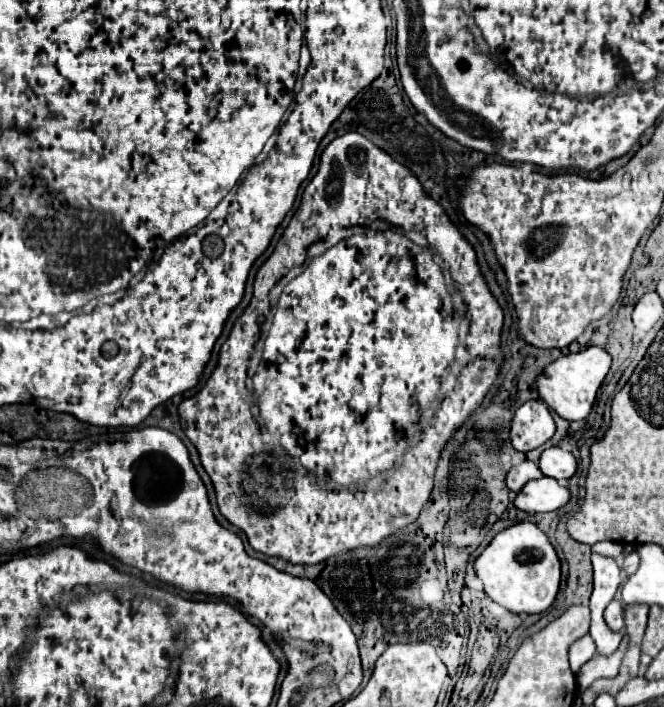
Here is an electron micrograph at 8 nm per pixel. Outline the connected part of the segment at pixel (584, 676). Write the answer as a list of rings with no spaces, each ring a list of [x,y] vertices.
[[[627,635],[623,637],[623,643],[621,647],[617,649],[615,655],[611,657],[601,657],[601,655],[595,655],[593,659],[589,659],[581,671],[577,673],[577,685],[579,685],[579,691],[585,691],[593,681],[597,679],[613,679],[619,671],[619,665],[621,665],[621,657],[625,655],[625,649],[627,649]]]

